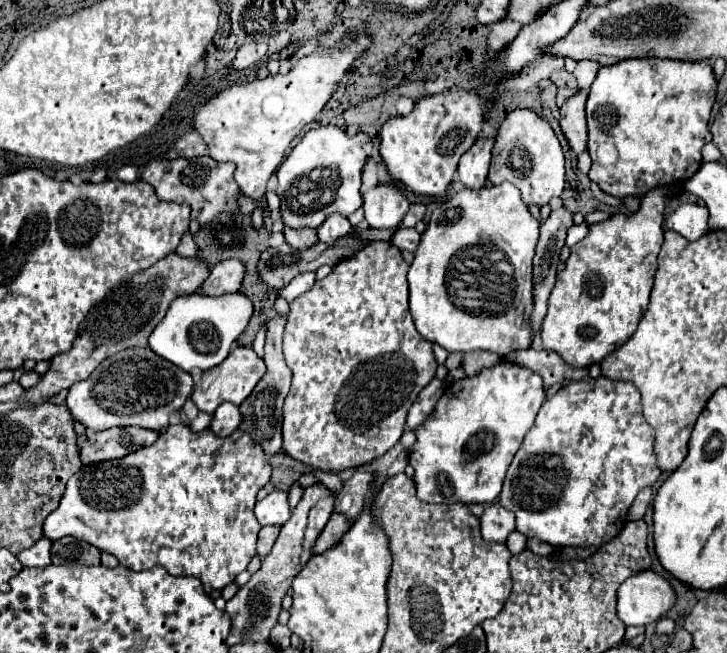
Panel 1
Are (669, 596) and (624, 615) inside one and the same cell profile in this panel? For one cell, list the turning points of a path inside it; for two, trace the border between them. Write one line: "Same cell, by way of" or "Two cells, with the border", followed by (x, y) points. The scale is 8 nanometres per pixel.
Same cell, by way of (625, 616)

